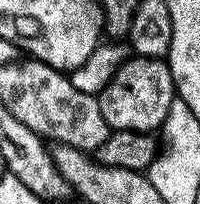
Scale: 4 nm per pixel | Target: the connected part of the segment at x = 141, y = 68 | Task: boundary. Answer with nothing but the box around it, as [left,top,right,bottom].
[98,56,177,133]

